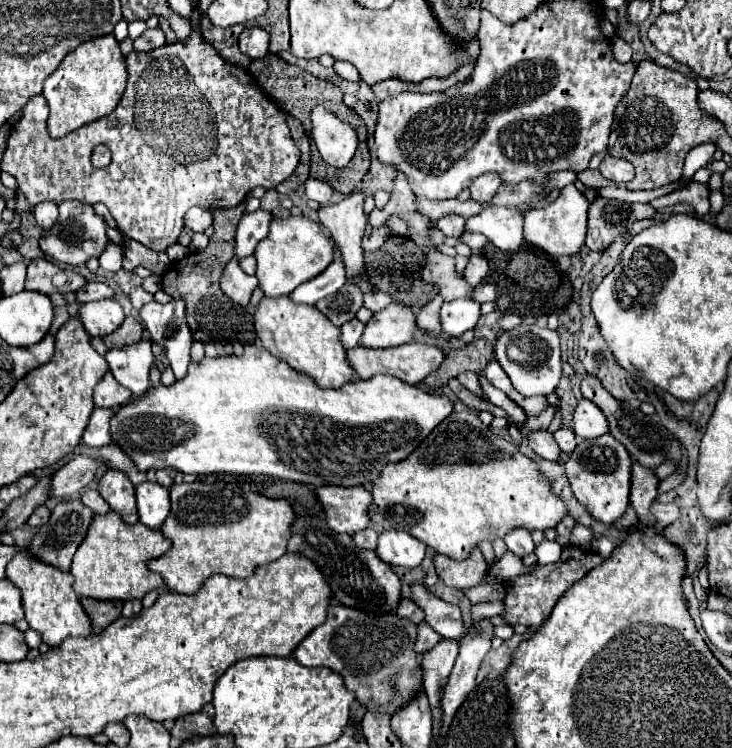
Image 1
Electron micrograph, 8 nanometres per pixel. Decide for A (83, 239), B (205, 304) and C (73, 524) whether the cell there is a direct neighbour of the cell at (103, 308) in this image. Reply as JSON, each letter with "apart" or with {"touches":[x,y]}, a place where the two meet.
{"A":"apart","B":"apart","C":"apart"}

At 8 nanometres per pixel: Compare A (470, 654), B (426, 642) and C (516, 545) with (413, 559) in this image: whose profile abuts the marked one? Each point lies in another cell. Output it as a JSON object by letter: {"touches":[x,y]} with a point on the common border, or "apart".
{"A":"apart","B":"apart","C":"apart"}

